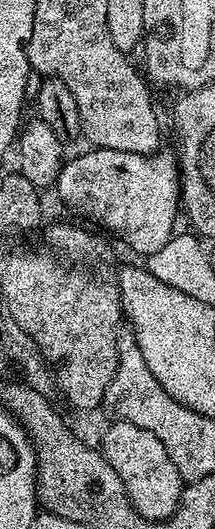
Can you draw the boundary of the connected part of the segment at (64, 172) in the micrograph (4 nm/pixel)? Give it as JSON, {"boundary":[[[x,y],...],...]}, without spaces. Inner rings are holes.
{"boundary":[[[96,147],[88,150],[90,153],[81,153],[78,157],[73,157],[62,164],[59,175],[57,176],[57,184],[55,186],[55,193],[61,201],[69,206],[70,214],[76,215],[78,213],[81,217],[86,217],[89,221],[94,221],[97,225],[102,225],[105,229],[110,229],[123,244],[129,249],[134,249],[137,253],[142,255],[150,255],[159,251],[165,243],[174,237],[177,228],[177,213],[179,217],[179,206],[181,205],[181,174],[179,172],[179,161],[172,152],[158,151],[155,153],[128,153],[127,151],[119,151],[118,153],[110,153],[107,149],[98,149]]]}

